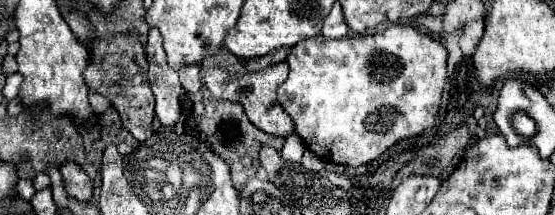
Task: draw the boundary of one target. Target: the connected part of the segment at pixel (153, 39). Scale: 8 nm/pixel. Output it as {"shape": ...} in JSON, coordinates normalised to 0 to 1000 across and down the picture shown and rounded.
{"shape":[[[272,126],[265,181],[265,284],[268,284],[268,377],[279,442],[279,535],[297,591],[312,591],[323,563],[326,488],[323,442],[330,423],[323,358],[301,302],[301,265],[294,237],[294,172],[286,135]]]}

